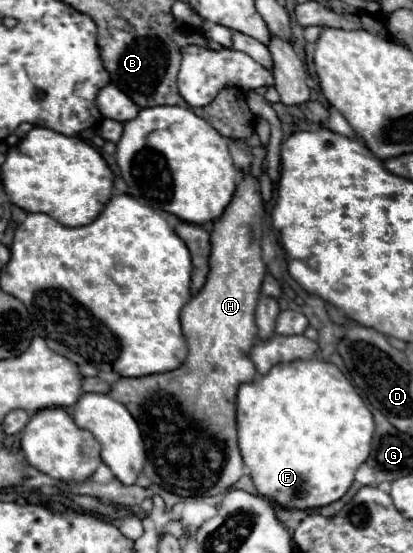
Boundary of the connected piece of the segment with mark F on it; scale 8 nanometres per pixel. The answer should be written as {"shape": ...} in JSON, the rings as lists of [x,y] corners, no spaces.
{"shape":[[[308,359],[274,365],[262,379],[240,385],[236,395],[236,429],[238,447],[256,491],[280,507],[312,511],[338,501],[350,489],[356,469],[370,453],[374,419],[336,365]]]}

